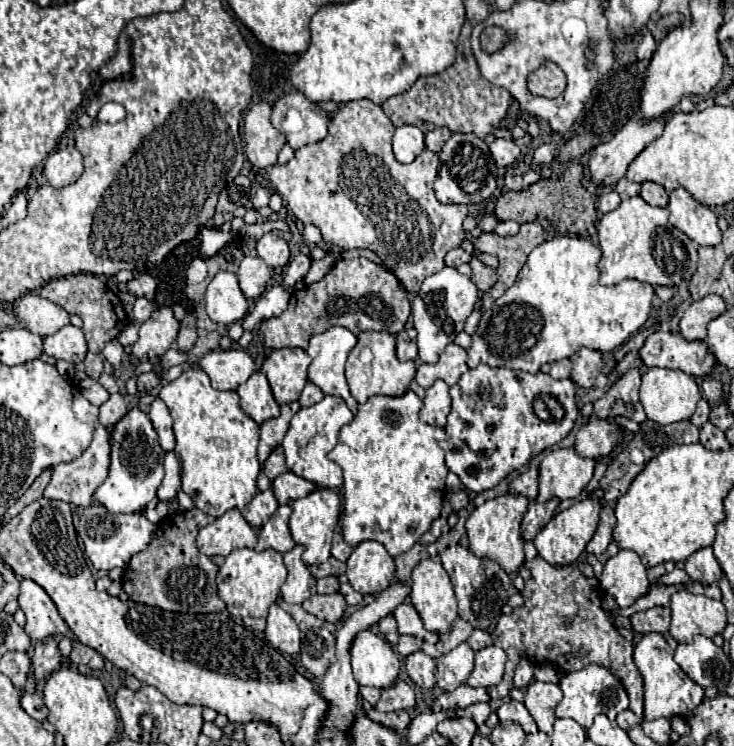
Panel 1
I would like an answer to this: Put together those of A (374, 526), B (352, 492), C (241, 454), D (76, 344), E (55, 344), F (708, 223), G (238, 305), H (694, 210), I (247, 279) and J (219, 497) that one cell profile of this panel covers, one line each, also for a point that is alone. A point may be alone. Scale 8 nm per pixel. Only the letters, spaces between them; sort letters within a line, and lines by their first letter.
A B
C J
D E
F H
G
I

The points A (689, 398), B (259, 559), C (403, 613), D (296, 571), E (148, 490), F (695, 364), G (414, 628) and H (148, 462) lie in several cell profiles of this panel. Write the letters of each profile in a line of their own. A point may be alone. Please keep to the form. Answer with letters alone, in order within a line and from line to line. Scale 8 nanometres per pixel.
A
B
C G
D
E H
F

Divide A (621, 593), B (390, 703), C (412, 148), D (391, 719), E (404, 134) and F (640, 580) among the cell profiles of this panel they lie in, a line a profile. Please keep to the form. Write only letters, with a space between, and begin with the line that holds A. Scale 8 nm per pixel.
A F
B
C E
D

